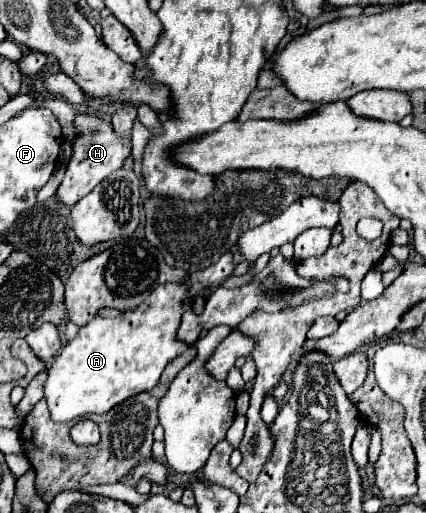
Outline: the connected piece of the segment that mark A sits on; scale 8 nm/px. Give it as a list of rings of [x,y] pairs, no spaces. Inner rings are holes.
[[[224,254],[216,264],[208,266],[200,274],[188,274],[188,278],[192,278],[192,290],[180,290],[180,286],[164,284],[152,290],[140,308],[126,312],[122,318],[98,316],[82,326],[48,368],[44,398],[52,420],[70,422],[82,418],[84,414],[106,414],[126,398],[152,390],[166,364],[186,350],[182,342],[176,342],[180,316],[186,310],[192,310],[198,294],[202,294],[208,286],[210,290],[216,290],[232,274],[232,270],[232,254]],[[180,298],[190,298],[188,306],[180,306]]]

